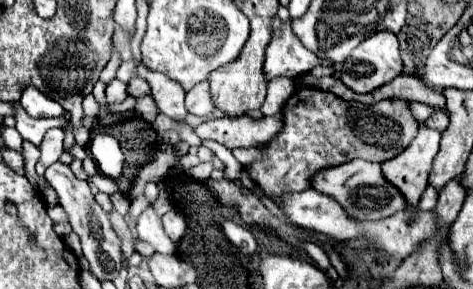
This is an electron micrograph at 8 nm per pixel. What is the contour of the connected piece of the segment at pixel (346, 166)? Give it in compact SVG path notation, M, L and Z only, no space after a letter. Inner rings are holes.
M349 161L331 169L323 169L317 171L311 179L313 189L327 193L331 197L337 199L337 203L347 211L347 215L355 217L355 219L369 219L369 221L377 221L381 217L389 217L395 211L401 211L407 207L407 201L403 197L403 193L399 193L399 189L395 189L395 185L391 185L381 171L379 163L371 163L371 161Z

